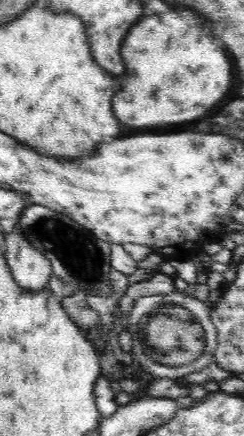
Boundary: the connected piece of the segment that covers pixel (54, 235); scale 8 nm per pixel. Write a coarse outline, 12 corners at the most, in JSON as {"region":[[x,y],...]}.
{"region":[[38,204],[16,224],[54,275],[108,297],[110,244]]}

